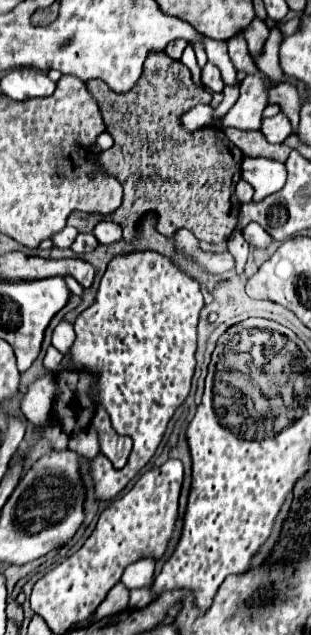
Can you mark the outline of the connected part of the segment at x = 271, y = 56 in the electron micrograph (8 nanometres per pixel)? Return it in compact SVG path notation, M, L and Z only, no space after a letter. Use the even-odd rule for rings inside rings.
M272 27L268 39L264 41L264 47L260 51L260 55L252 55L254 65L266 73L270 79L280 79L280 65L278 65L278 47L282 43L282 35L278 31L278 27Z

